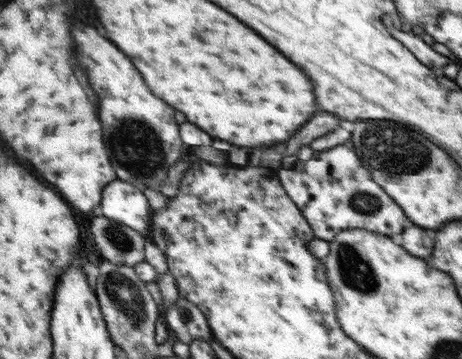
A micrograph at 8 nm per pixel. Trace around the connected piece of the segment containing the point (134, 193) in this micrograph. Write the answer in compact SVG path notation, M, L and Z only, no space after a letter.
M119 179L115 181L115 185L107 185L104 189L107 189L107 193L103 193L100 206L103 215L148 238L154 213L150 209L147 196L131 183Z

